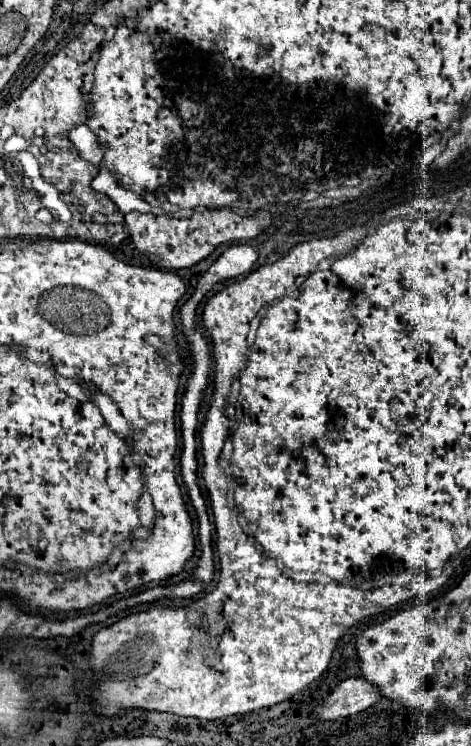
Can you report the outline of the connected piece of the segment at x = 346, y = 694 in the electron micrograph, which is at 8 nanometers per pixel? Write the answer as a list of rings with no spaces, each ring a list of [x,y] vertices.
[[[348,677],[332,691],[332,695],[320,707],[316,707],[314,713],[320,721],[332,721],[360,713],[380,699],[382,693],[380,689],[376,689],[376,685],[368,683],[364,677]]]

